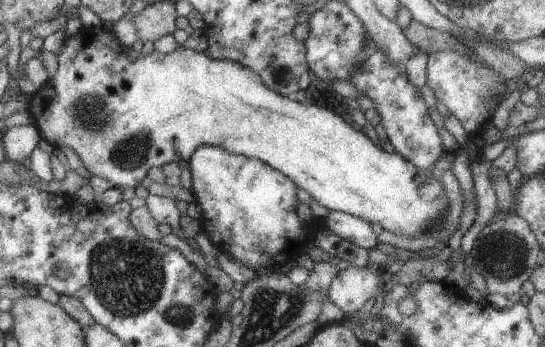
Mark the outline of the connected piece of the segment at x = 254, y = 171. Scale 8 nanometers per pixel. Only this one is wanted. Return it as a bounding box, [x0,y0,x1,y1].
[186,145,376,270]

